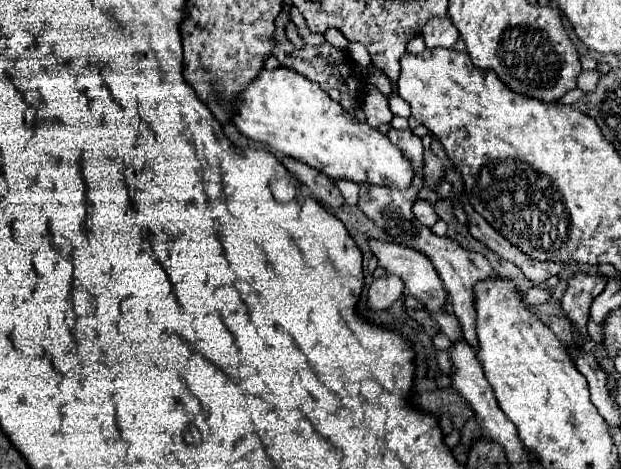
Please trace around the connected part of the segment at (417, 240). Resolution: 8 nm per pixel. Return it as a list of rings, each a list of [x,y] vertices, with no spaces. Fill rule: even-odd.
[[[411,143],[409,145],[409,159],[413,161],[415,165],[415,179],[413,179],[413,185],[405,191],[399,191],[399,189],[387,189],[387,187],[377,187],[377,185],[367,185],[363,183],[361,185],[361,199],[359,199],[359,209],[381,229],[385,229],[391,237],[397,237],[401,245],[407,245],[411,249],[417,249],[425,255],[429,255],[429,259],[433,261],[437,273],[441,275],[443,279],[443,285],[445,289],[449,291],[449,297],[451,297],[451,309],[453,313],[457,315],[459,323],[461,323],[461,329],[463,329],[463,337],[465,341],[475,349],[479,351],[477,347],[477,333],[475,333],[475,321],[477,321],[477,311],[475,311],[475,283],[479,281],[485,281],[485,279],[491,279],[491,277],[497,277],[497,273],[491,269],[489,261],[481,255],[481,253],[473,253],[473,251],[465,251],[463,247],[459,247],[459,243],[455,243],[453,239],[449,237],[437,237],[429,231],[429,227],[421,225],[419,221],[415,221],[413,217],[413,203],[415,203],[415,197],[423,185],[423,145],[421,143]]]

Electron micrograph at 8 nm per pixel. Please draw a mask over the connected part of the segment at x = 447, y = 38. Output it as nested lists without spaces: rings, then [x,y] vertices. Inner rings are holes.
[[[443,15],[441,19],[429,19],[429,23],[421,31],[421,37],[427,49],[437,49],[437,47],[449,49],[459,39],[459,31],[451,23],[451,19]]]

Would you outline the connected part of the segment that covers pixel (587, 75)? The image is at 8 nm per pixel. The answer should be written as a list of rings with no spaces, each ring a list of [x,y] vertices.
[[[595,69],[595,71],[583,71],[581,75],[579,75],[579,81],[577,81],[577,89],[581,89],[583,93],[589,93],[589,91],[593,91],[593,87],[597,85],[597,79],[599,79],[599,71]]]

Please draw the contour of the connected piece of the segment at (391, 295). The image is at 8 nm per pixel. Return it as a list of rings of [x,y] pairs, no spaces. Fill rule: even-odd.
[[[383,275],[373,281],[369,289],[369,307],[373,311],[389,309],[401,295],[403,295],[405,283],[397,275]]]

